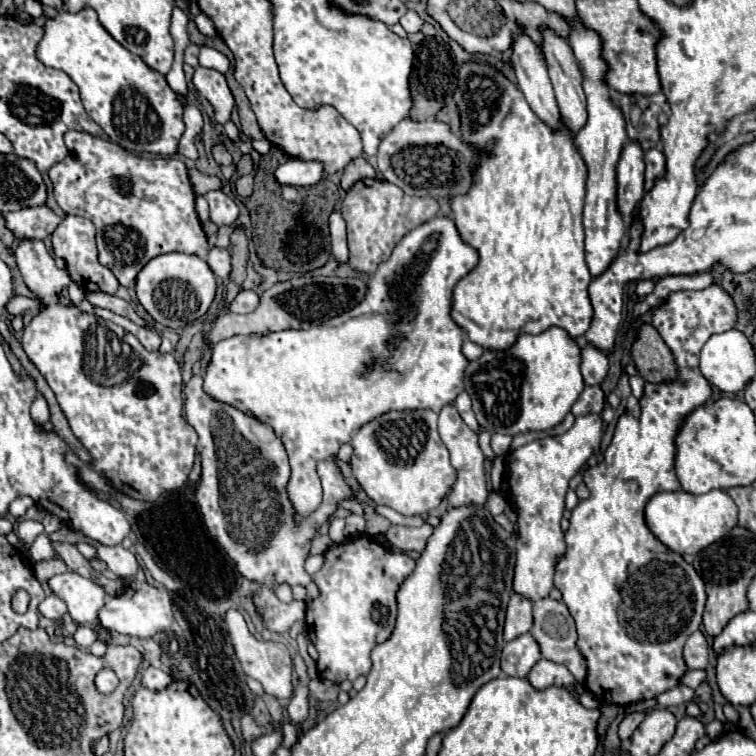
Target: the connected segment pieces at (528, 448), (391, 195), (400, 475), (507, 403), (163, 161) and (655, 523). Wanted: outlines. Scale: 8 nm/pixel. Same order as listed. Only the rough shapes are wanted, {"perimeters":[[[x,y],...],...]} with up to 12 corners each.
{"perimeters":[[[599,414],[507,456],[519,514],[513,588],[547,598],[565,554],[569,480],[599,450]],[[359,180],[343,200],[349,266],[375,272],[437,216],[435,198]],[[433,410],[385,412],[351,440],[353,476],[403,516],[455,482]],[[519,334],[465,370],[477,422],[557,426],[585,388],[579,342]],[[67,132],[49,170],[131,288],[155,256],[205,258],[187,166]],[[725,490],[657,492],[651,532],[677,554],[697,554],[737,526]]]}

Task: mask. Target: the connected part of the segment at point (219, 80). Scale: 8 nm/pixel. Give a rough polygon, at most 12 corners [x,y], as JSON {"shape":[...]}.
{"shape":[[199,66],[197,92],[211,102],[216,122],[230,120],[235,100],[225,76]]}

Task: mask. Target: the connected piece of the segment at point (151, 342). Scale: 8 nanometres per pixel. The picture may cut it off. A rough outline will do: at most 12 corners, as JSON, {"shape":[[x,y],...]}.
{"shape":[[87,300],[77,308],[103,316],[139,338],[147,350],[159,350],[161,336],[155,330],[133,324],[109,310],[95,308]]}

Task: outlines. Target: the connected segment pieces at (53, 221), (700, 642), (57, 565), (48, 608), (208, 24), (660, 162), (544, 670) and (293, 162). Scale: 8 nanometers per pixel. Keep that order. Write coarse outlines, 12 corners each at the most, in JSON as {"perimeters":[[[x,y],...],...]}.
{"perimeters":[[[47,206],[5,214],[19,238],[45,240],[61,218]],[[701,630],[685,642],[687,668],[707,668],[709,644]],[[61,558],[37,562],[35,572],[41,584],[65,568]],[[49,594],[39,612],[59,622],[67,612],[67,604]],[[203,12],[193,22],[203,36],[217,34],[211,18]],[[659,150],[645,152],[645,186],[665,174],[665,158]],[[541,658],[527,678],[533,688],[571,688],[573,674]],[[287,160],[275,180],[289,186],[313,186],[321,180],[319,162]]]}

